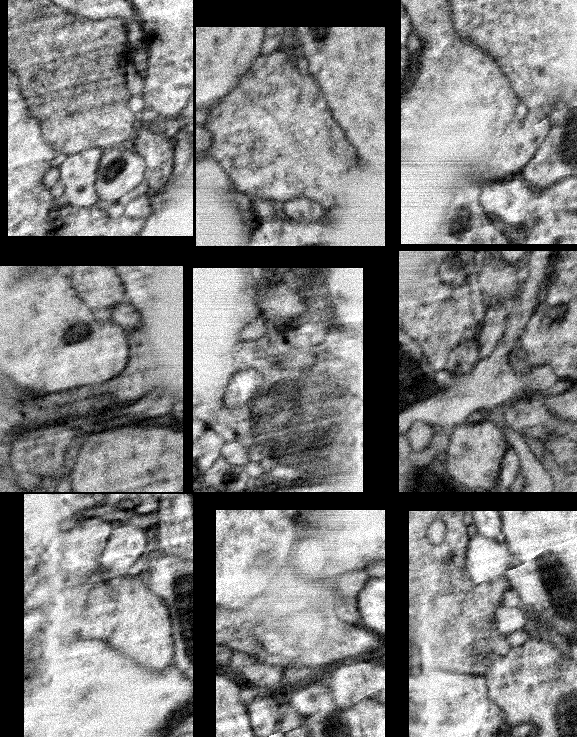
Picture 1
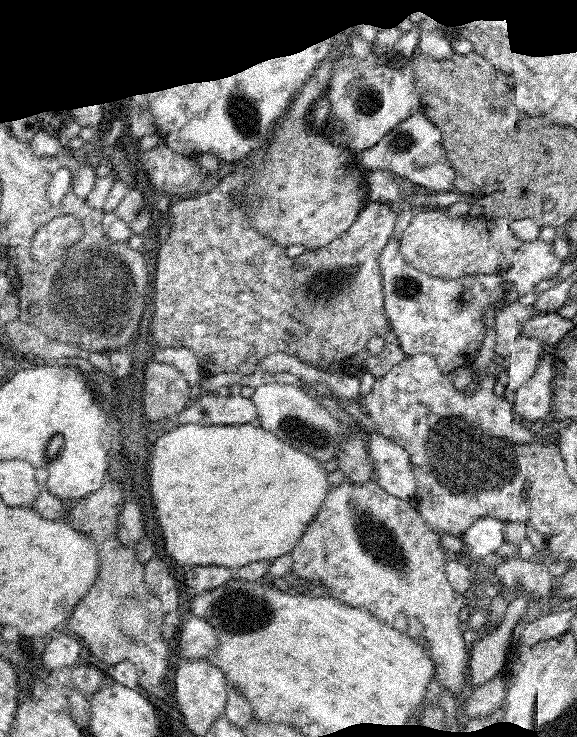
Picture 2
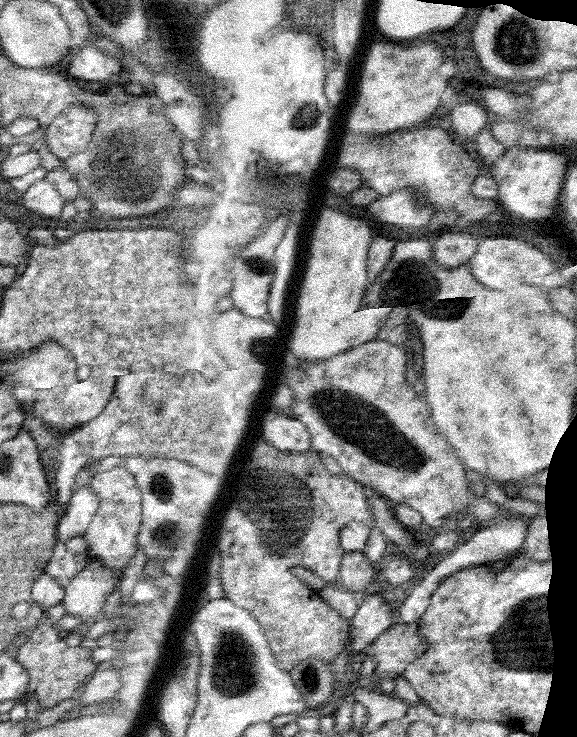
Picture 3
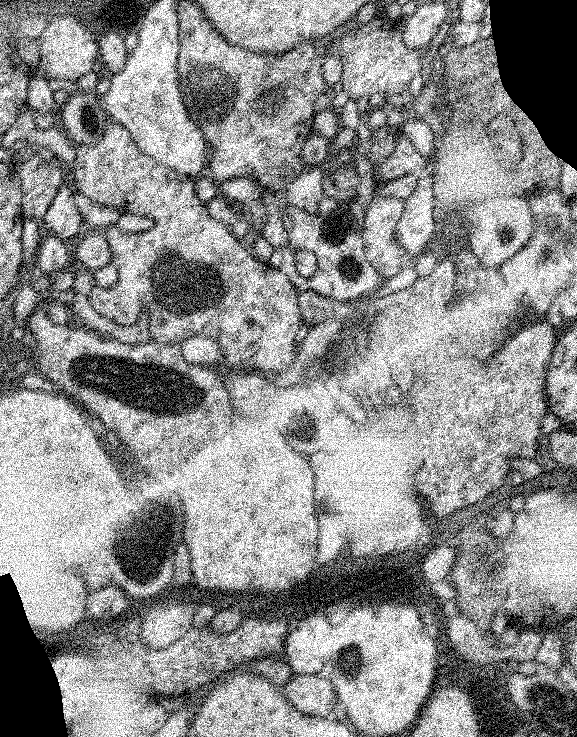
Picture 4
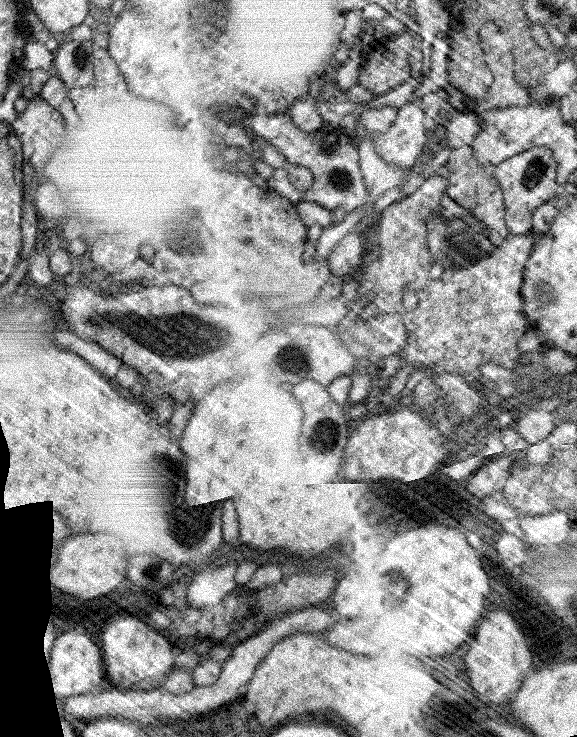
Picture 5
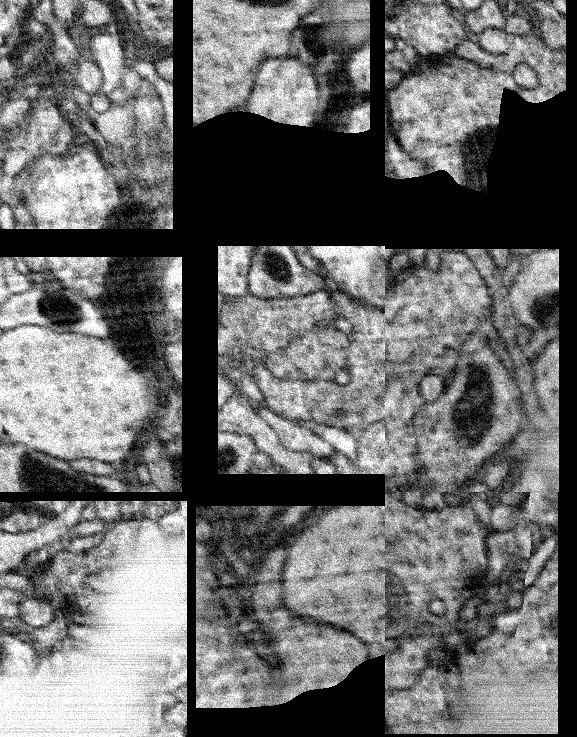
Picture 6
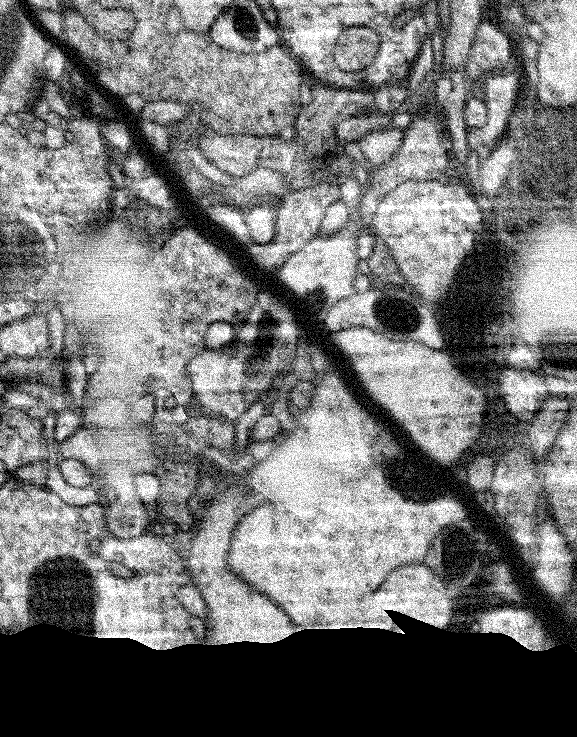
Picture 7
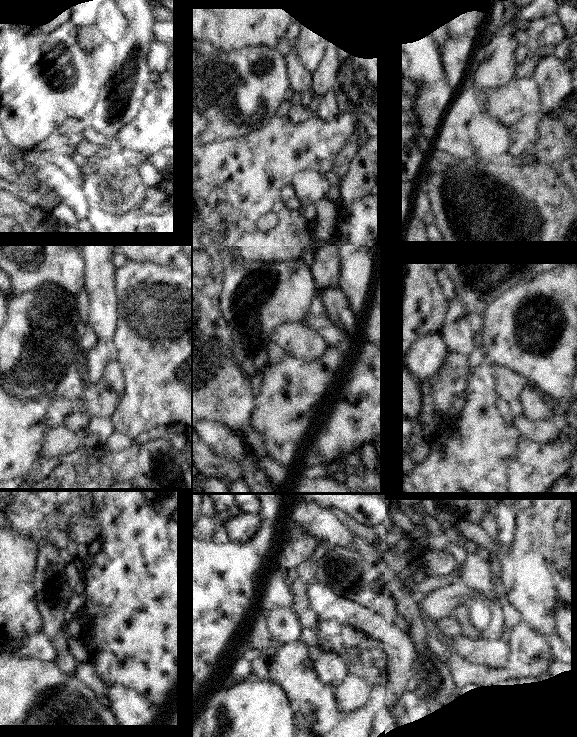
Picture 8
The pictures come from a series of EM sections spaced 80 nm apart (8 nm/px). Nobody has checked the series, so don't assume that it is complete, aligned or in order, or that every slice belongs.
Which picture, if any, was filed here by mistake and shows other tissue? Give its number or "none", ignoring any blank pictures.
8

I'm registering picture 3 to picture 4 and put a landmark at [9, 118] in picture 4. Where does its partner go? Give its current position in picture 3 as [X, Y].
[389, 727]

